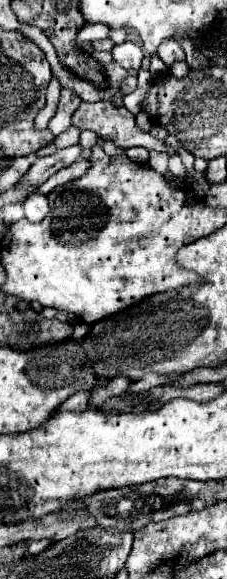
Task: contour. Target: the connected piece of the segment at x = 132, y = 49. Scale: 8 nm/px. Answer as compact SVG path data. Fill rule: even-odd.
M123 42L123 44L115 46L111 50L111 54L113 54L113 60L117 64L121 64L125 70L131 70L131 68L139 70L141 60L143 60L143 50L133 42Z

